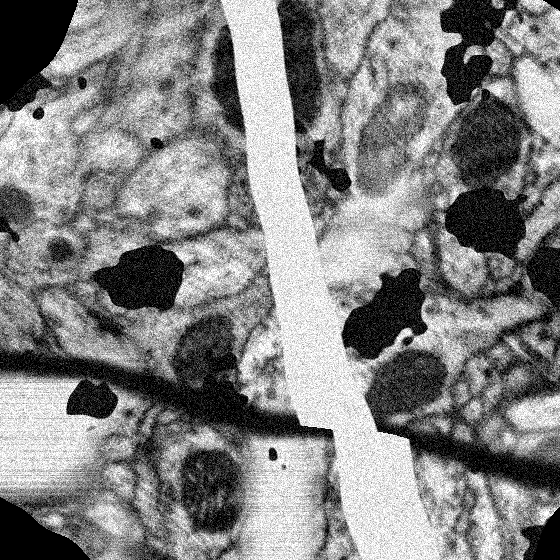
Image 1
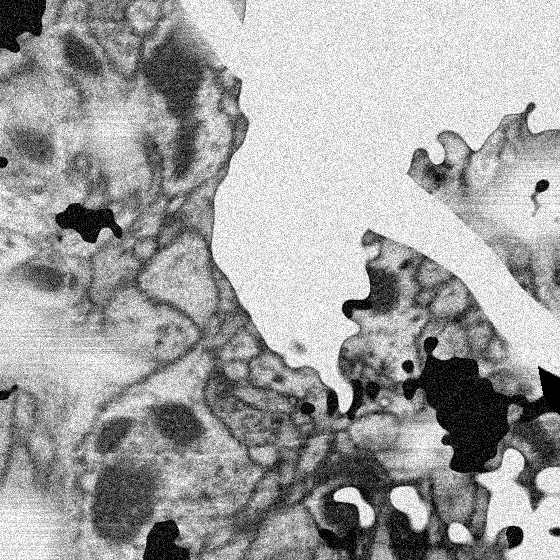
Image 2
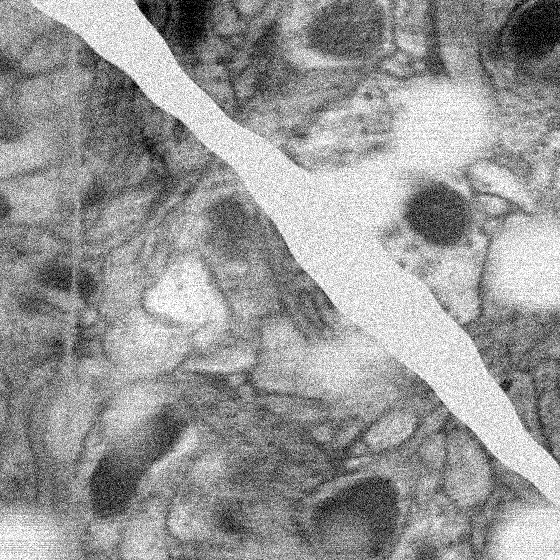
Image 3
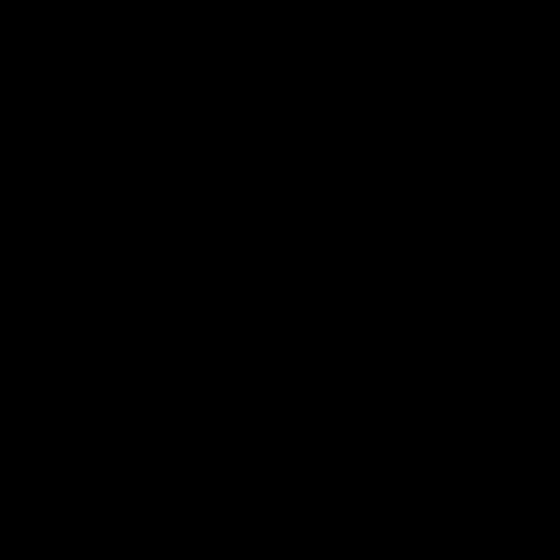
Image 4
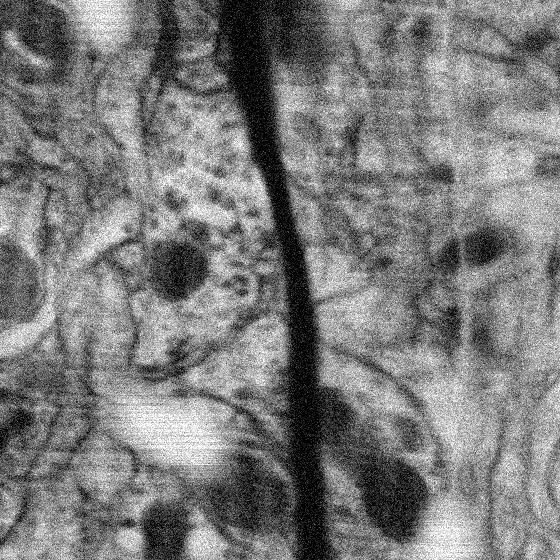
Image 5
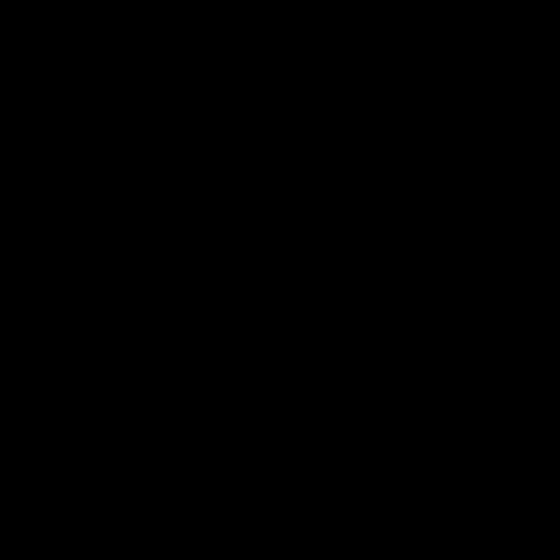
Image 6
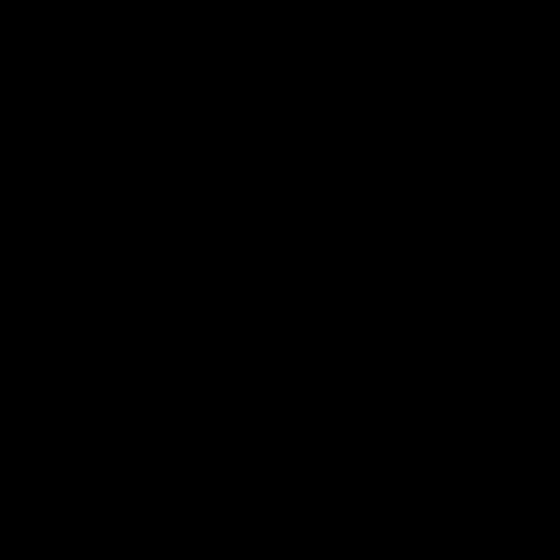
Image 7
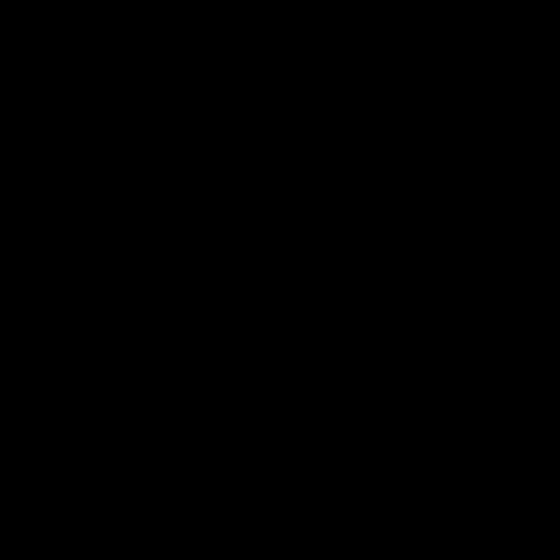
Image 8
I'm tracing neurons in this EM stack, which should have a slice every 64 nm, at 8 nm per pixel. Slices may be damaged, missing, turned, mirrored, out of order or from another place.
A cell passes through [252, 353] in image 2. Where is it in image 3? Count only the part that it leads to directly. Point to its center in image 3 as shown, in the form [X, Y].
[227, 360]

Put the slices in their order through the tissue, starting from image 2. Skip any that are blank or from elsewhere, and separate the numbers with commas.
2, 5, 3, 1

